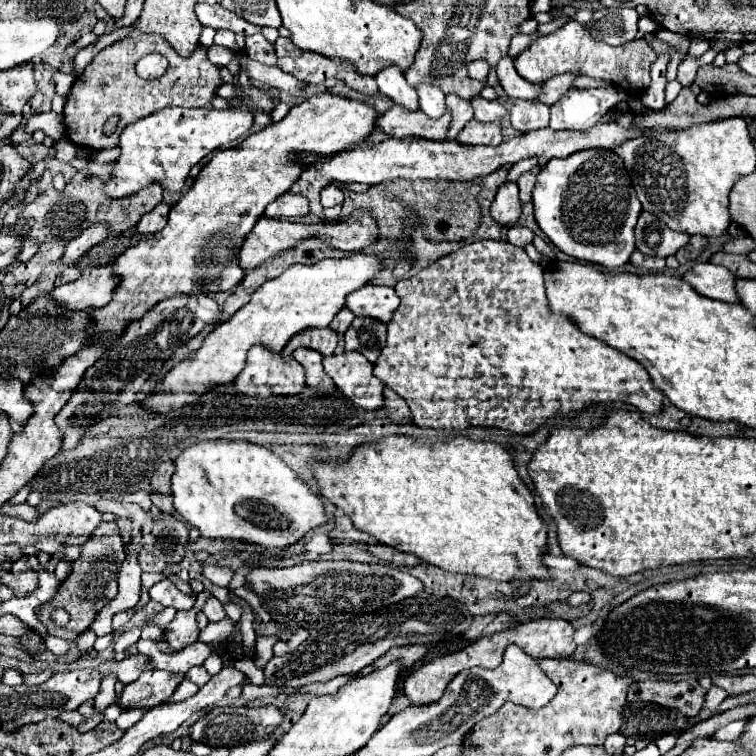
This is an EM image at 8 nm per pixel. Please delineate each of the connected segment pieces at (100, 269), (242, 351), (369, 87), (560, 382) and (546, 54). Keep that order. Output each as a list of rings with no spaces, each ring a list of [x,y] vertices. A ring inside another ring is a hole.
[[[114,263],[86,267],[82,277],[72,283],[58,285],[50,295],[54,301],[64,305],[66,309],[80,311],[88,307],[104,307],[110,303],[114,287],[120,283],[120,277],[114,275]]]
[[[356,253],[352,257],[344,257],[344,259],[322,259],[314,265],[290,265],[280,277],[266,281],[250,299],[250,303],[246,303],[242,309],[238,309],[228,321],[220,323],[202,343],[202,347],[190,357],[184,359],[182,363],[178,363],[166,377],[164,383],[154,389],[154,393],[144,401],[144,405],[150,411],[156,413],[170,413],[172,409],[184,407],[188,403],[194,403],[196,395],[202,395],[206,391],[210,391],[208,383],[228,383],[232,379],[236,379],[236,375],[244,369],[246,365],[246,353],[252,345],[264,345],[274,353],[280,353],[284,349],[284,345],[288,343],[288,339],[308,327],[326,327],[330,325],[330,321],[334,319],[334,315],[340,311],[340,307],[344,307],[346,297],[364,287],[366,283],[370,283],[372,277],[376,277],[382,269],[384,269],[384,259],[380,255],[366,255],[366,253]]]
[[[278,37],[274,43],[278,67],[284,73],[294,75],[306,83],[322,83],[328,77],[336,77],[346,81],[348,87],[356,91],[364,91],[368,95],[378,93],[376,81],[372,75],[356,75],[356,69],[350,63],[332,63],[332,59],[324,59],[324,55],[314,51],[298,49],[290,39]]]
[[[482,239],[482,241],[468,243],[454,253],[440,257],[426,269],[418,271],[414,277],[402,279],[396,283],[394,289],[396,289],[396,295],[400,297],[400,307],[398,307],[398,311],[394,311],[394,315],[388,323],[388,341],[386,341],[386,347],[378,355],[378,361],[374,363],[374,375],[408,403],[416,425],[438,427],[438,429],[466,429],[472,425],[474,427],[504,427],[508,431],[528,435],[528,433],[536,431],[540,423],[554,417],[558,411],[562,411],[564,415],[570,415],[572,411],[578,411],[590,403],[622,401],[628,405],[634,405],[642,413],[650,413],[650,415],[660,413],[664,395],[652,387],[650,375],[644,371],[644,367],[640,363],[636,363],[628,355],[612,349],[610,345],[602,343],[600,339],[584,335],[566,315],[548,311],[548,299],[544,295],[542,273],[544,273],[544,269],[538,263],[532,263],[532,259],[528,259],[528,255],[522,247],[516,247],[510,241]]]
[[[572,19],[560,29],[534,39],[534,43],[514,59],[514,65],[516,71],[532,83],[544,83],[558,73],[582,73],[604,79],[610,85],[620,85],[620,89],[626,91],[642,91],[650,85],[650,65],[654,61],[656,53],[646,39],[634,39],[630,45],[612,47],[604,41],[596,41],[584,23]]]

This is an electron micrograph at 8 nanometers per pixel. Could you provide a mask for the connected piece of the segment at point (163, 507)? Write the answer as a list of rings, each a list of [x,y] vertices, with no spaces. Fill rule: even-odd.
[[[152,493],[152,503],[154,503],[164,515],[174,515],[174,517],[176,517],[176,511],[174,511],[174,507],[172,507],[172,497],[162,497],[162,495]]]

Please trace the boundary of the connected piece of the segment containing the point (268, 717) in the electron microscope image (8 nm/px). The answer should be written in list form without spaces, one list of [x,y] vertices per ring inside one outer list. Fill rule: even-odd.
[[[224,705],[214,707],[210,713],[206,713],[202,719],[198,719],[190,727],[190,737],[194,741],[202,741],[210,747],[238,747],[240,743],[250,743],[256,739],[264,739],[264,735],[272,735],[280,723],[284,721],[284,711],[274,705],[264,707],[236,707],[236,705]]]

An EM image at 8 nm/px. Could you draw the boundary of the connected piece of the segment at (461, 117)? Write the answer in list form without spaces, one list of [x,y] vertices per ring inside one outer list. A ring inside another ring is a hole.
[[[446,95],[446,107],[448,107],[448,109],[452,111],[452,115],[454,115],[454,121],[452,121],[452,125],[450,125],[448,139],[456,139],[458,131],[464,127],[464,123],[474,117],[474,111],[472,111],[470,101],[460,99],[458,95]]]

